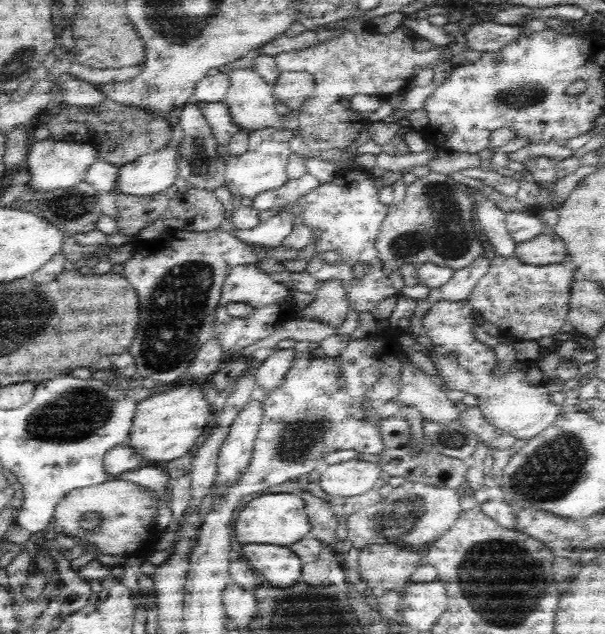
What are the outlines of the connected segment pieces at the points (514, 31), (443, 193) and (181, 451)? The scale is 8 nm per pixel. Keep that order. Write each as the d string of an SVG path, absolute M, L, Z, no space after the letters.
M477 21L464 30L466 50L474 52L500 52L508 42L524 32L522 25L502 26L490 21Z
M432 172L423 179L417 178L407 187L405 199L397 205L389 205L388 214L376 239L375 247L378 258L382 261L384 273L389 277L392 270L403 262L412 262L415 266L426 263L446 265L454 272L466 268L482 255L483 248L472 226L474 199L471 193L472 188L458 184L450 175Z
M181 381L174 388L156 393L136 405L133 424L130 429L129 444L111 448L103 458L103 467L114 478L122 472L139 469L146 463L167 465L188 454L196 440L204 434L211 417L212 404L204 396L202 386L206 384Z

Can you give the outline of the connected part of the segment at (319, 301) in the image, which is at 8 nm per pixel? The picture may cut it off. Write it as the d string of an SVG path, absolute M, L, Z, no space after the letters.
M330 280L317 288L318 296L311 306L298 310L295 319L322 322L337 330L348 318L349 305L340 280Z

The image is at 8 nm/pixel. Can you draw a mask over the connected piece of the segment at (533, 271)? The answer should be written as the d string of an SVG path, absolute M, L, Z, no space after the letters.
M496 256L466 302L478 311L487 323L499 328L500 337L506 337L508 342L537 341L558 334L560 328L566 324L574 282L576 271L567 261L529 265L514 256Z

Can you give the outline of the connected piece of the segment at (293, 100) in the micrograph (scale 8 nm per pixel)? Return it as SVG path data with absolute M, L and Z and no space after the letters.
M287 72L278 74L272 84L273 96L277 102L298 113L301 106L312 95L314 79L306 72Z

